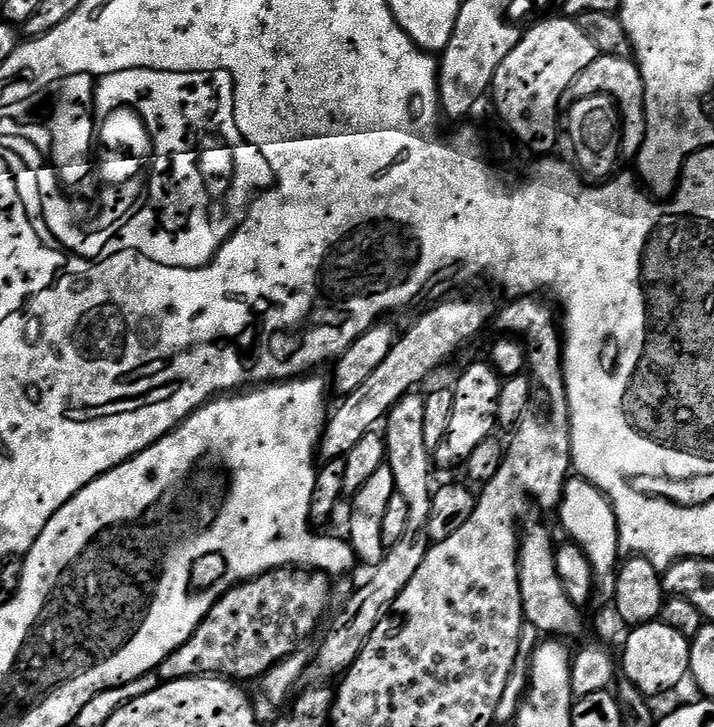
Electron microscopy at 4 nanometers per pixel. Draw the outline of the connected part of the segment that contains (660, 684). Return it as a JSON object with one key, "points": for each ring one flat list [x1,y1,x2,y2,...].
{"points":[[662,622,638,624,624,640,624,660,622,656,622,676,638,691,649,698,660,696,671,688,676,688,689,679,691,666,691,646,689,637,678,634,678,630]]}

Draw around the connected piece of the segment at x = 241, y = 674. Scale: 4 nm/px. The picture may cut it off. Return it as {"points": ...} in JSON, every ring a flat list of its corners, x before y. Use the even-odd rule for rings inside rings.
{"points":[[287,567,232,585,232,589,213,606,196,633,160,663,158,675,161,681,182,680,185,676,222,676,236,682,259,681,275,664,297,651,303,645,300,643,315,630,316,623,323,618,332,600,331,583,333,581,323,572]]}

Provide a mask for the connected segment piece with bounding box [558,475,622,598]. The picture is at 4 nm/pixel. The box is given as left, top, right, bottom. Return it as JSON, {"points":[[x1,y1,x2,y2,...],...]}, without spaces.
{"points":[[573,475,564,487,564,499,560,501,558,515,560,515,561,526,572,535,569,537,590,558,592,569,596,571,596,587,599,595,602,594,608,598,615,597,616,574,622,549,616,525,616,511,612,509,608,497,589,480,583,480,580,476]]}

